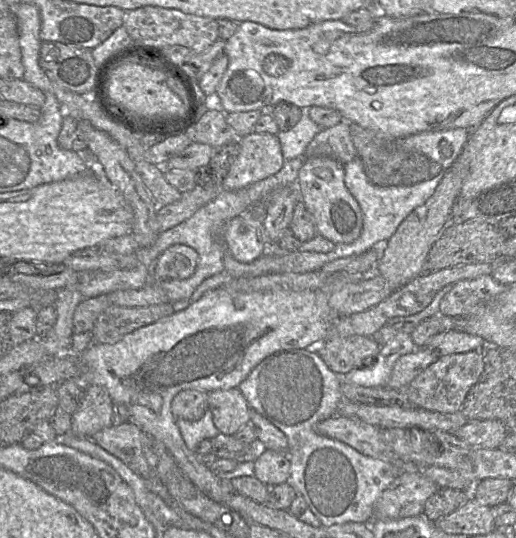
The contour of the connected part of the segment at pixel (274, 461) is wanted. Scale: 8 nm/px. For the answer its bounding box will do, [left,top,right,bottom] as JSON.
[254,449,290,487]

